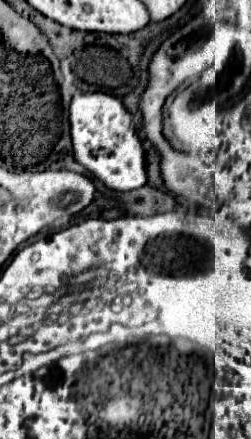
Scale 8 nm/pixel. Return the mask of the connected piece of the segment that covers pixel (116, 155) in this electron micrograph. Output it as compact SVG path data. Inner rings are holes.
M103 92L73 96L69 122L75 160L93 172L107 188L129 192L147 184L145 146L137 134L139 114L131 114L119 98Z

